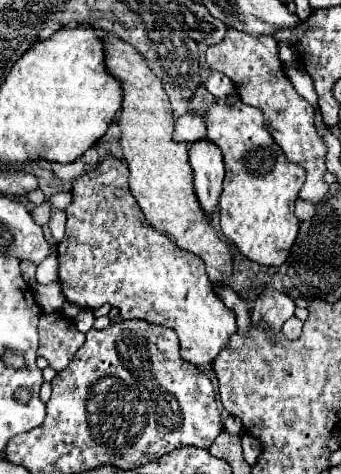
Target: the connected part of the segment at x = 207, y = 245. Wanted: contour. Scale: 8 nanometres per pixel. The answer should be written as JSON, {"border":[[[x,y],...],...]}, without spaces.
{"border":[[[114,35],[106,37],[104,47],[106,47],[106,67],[116,79],[122,81],[122,87],[124,87],[122,111],[116,121],[122,127],[120,143],[122,143],[122,151],[124,151],[124,161],[128,163],[128,169],[130,169],[132,195],[136,197],[148,225],[152,225],[156,231],[168,235],[176,247],[202,257],[212,285],[216,285],[216,287],[226,285],[228,279],[232,277],[232,251],[226,243],[222,243],[222,239],[210,225],[210,217],[200,209],[200,203],[196,201],[194,185],[192,185],[192,167],[188,163],[188,143],[174,141],[174,113],[172,113],[168,95],[164,93],[160,79],[148,69],[144,57],[140,57],[140,53],[132,45],[124,43],[122,39],[118,39]]]}

